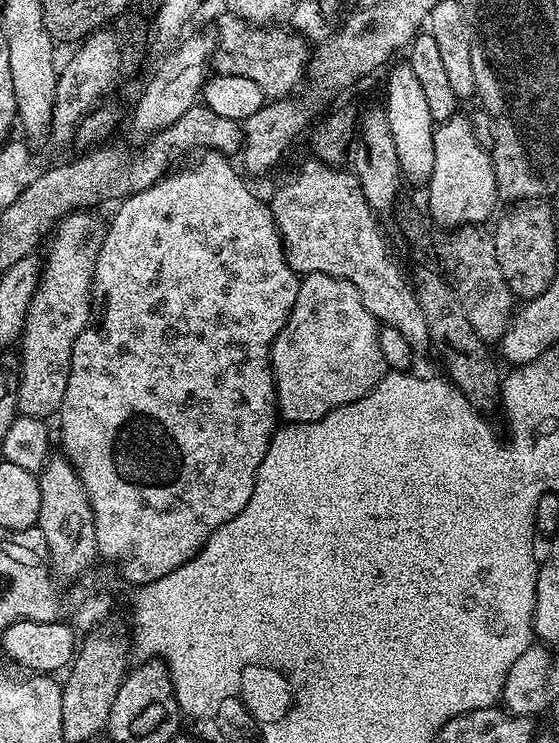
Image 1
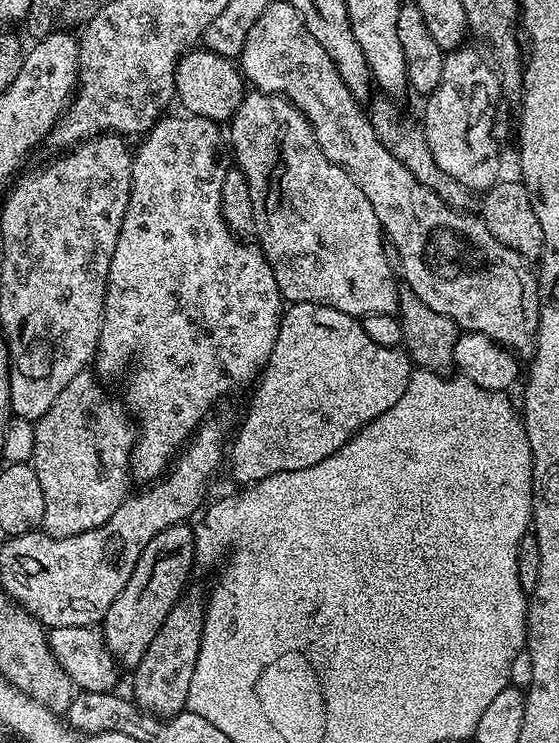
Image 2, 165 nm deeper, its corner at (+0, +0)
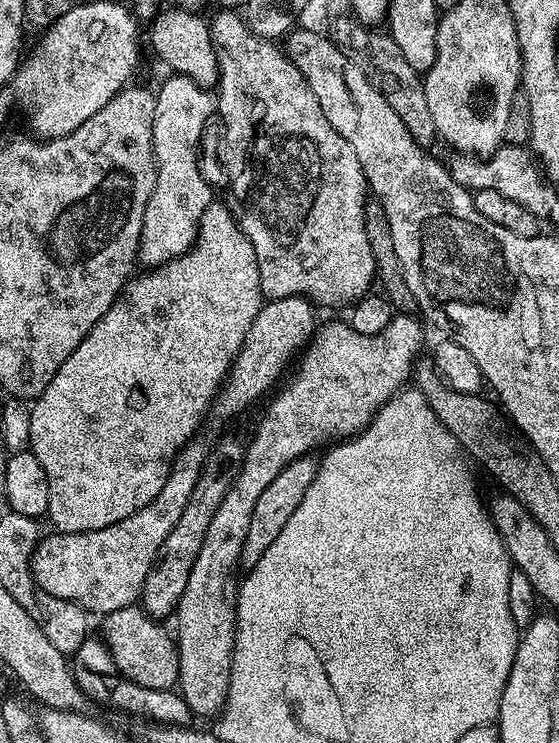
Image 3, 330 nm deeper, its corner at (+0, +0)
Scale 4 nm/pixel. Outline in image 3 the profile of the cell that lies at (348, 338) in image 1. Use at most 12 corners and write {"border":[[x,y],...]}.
{"border":[[321,327],[247,441],[176,603],[178,691],[223,709],[237,564],[262,490],[363,432],[424,332]]}

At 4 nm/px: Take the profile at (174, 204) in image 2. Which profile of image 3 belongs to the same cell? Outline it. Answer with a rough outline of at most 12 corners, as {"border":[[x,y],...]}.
{"border":[[175,74],[155,89],[156,181],[138,260],[191,249],[212,188],[196,147],[218,112]]}

